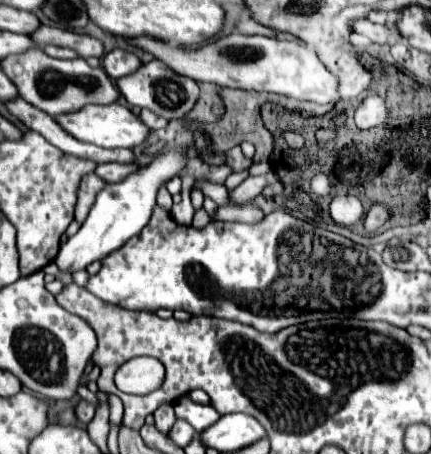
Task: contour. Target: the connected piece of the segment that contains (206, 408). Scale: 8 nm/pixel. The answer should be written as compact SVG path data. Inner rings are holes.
M183 395L177 403L175 403L175 415L179 419L189 421L197 433L205 431L207 427L211 427L213 423L219 421L219 413L211 407L211 405L199 405L195 401L191 401L187 395Z

